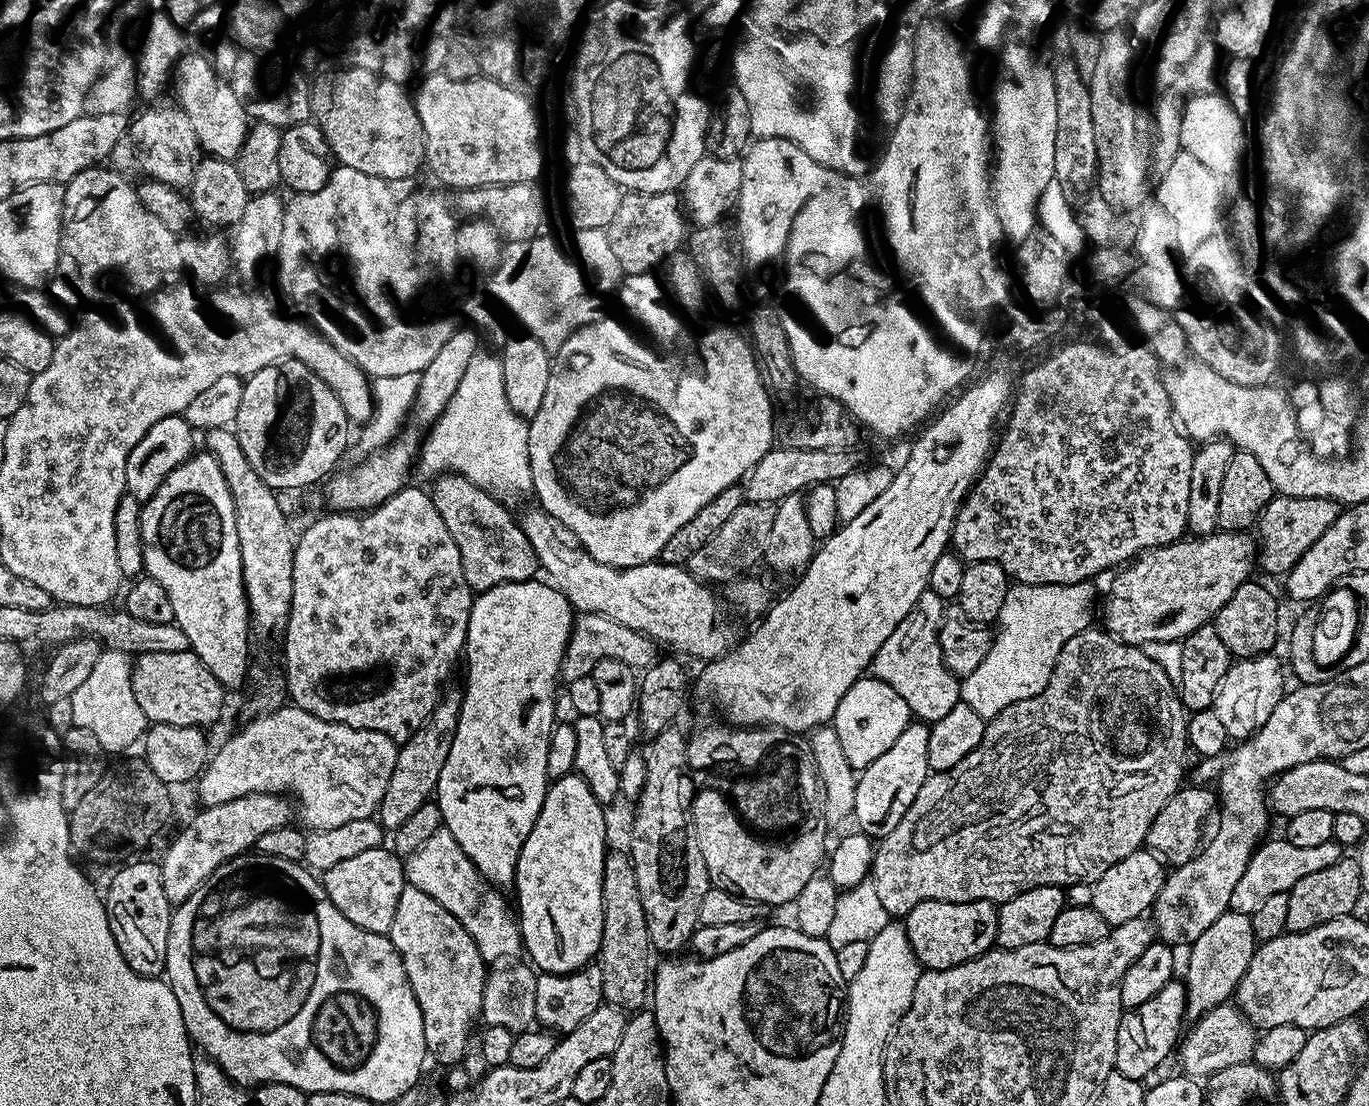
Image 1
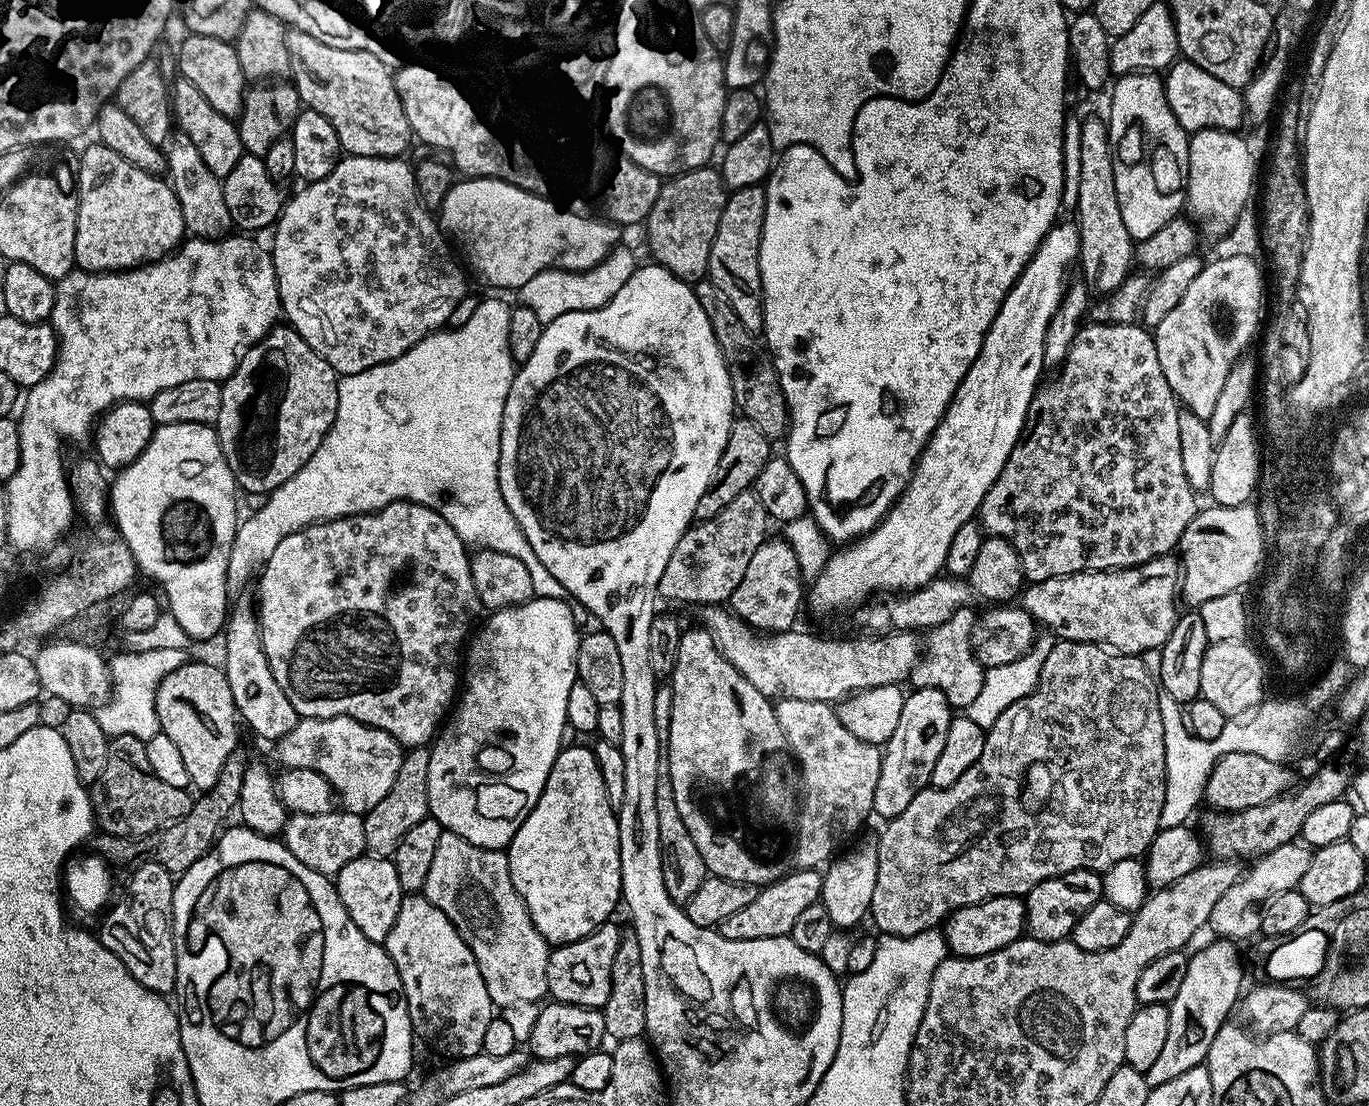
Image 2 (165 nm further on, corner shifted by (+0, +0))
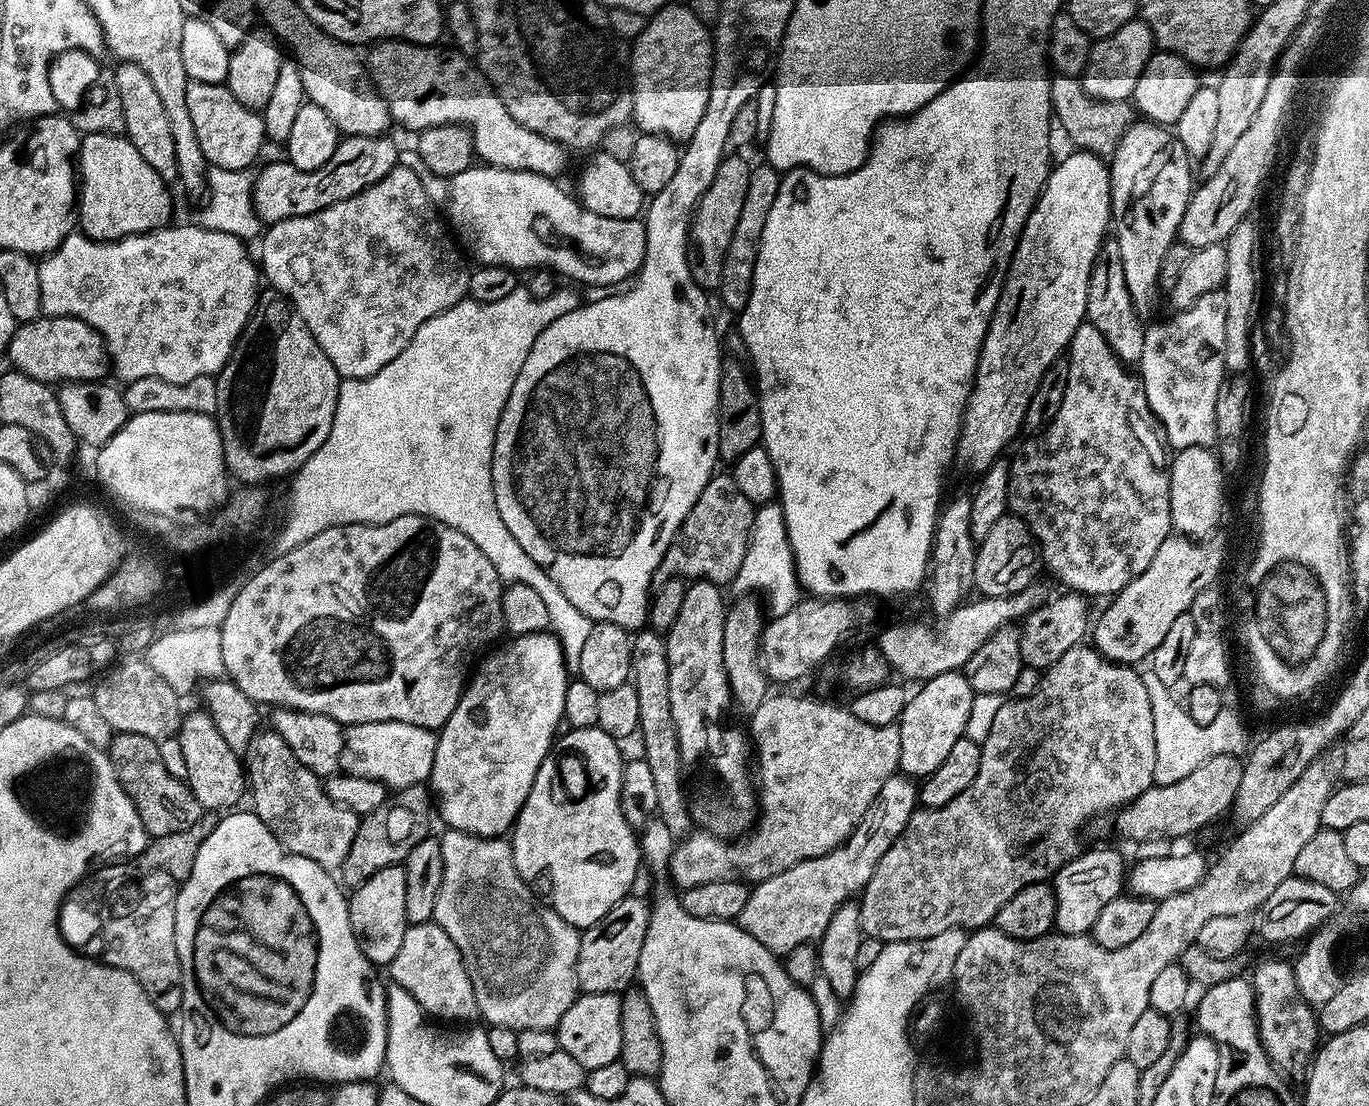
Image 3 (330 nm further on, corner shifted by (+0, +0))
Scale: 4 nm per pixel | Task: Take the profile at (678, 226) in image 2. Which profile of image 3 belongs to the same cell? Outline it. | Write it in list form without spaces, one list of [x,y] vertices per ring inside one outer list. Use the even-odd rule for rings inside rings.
[[[725,155],[720,161],[714,182],[710,182],[710,186],[696,203],[696,211],[692,213],[688,265],[696,285],[705,290],[719,289],[726,246],[730,246],[730,238],[734,238],[734,226],[738,226],[738,214],[742,214],[742,202],[746,202],[746,189],[750,187],[753,165],[747,164],[740,156],[743,155]]]

